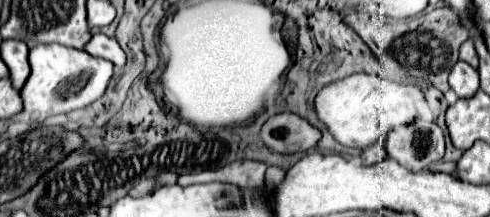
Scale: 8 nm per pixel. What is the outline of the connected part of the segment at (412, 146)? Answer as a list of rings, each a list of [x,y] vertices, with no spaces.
[[[424,117],[414,121],[414,125],[392,129],[386,135],[384,145],[388,155],[410,171],[422,171],[444,157],[442,129]]]

